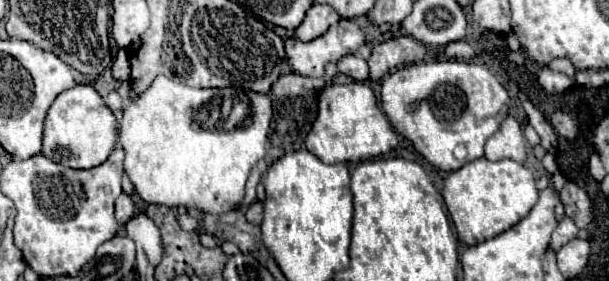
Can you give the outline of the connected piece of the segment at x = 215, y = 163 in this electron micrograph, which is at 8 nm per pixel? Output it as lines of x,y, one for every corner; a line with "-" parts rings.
160,75
146,93
138,95
126,105
124,117
120,121
120,143
126,151
124,169
134,183
136,193
146,203
160,203
166,207
184,205
204,213
226,213
242,203
244,185
250,177
250,171
258,159
264,157
272,119
272,103
268,95
250,91
246,95
248,111
236,115
232,109
234,95
238,95
234,89
194,89

